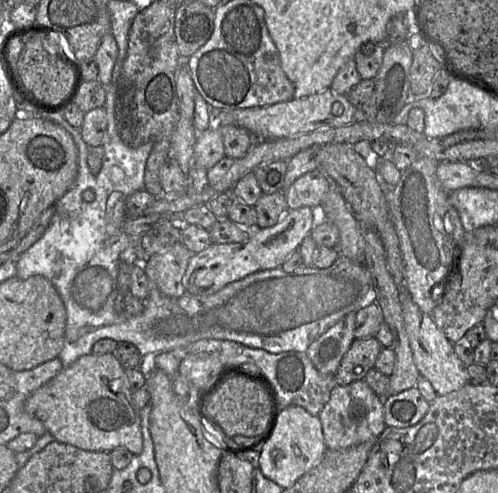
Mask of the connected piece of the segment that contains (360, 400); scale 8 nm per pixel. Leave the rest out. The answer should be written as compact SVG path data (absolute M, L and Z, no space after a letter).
M364 379L356 380L348 385L337 385L331 391L328 402L318 415L327 449L338 450L369 440L377 440L386 428L385 399L377 395Z

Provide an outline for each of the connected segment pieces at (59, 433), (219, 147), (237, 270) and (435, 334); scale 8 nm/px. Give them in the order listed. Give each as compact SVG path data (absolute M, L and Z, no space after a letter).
M90 353L79 357L70 366L64 367L54 378L34 391L25 401L25 410L39 419L47 432L56 441L71 444L86 451L111 452L115 448L124 447L134 455L143 450L140 408L132 400L133 391L129 387L125 368L115 353Z
M213 125L197 135L193 153L193 165L206 170L225 157L223 139L219 127Z
M313 207L289 208L275 225L253 229L250 238L244 242L212 243L203 251L194 254L183 276L186 292L192 295L212 295L226 285L255 272L281 268L314 227L313 209Z
M406 288L400 289L399 299L415 365L421 376L432 384L437 395L451 393L470 383L467 366L458 358L453 343L437 327L434 319L418 307Z

